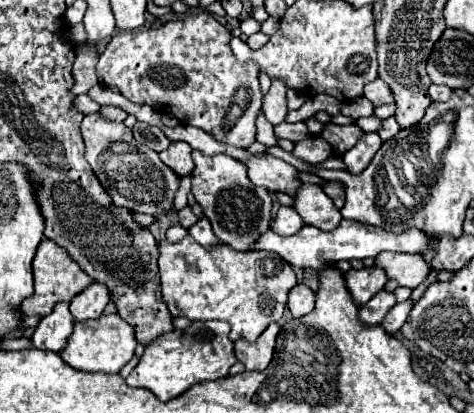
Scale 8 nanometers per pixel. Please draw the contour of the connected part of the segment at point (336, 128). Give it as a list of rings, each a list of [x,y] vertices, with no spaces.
[[[328,123],[324,125],[320,137],[326,139],[332,147],[332,155],[330,157],[342,157],[348,149],[352,149],[358,139],[364,135],[364,131],[354,123],[354,125],[334,125]]]

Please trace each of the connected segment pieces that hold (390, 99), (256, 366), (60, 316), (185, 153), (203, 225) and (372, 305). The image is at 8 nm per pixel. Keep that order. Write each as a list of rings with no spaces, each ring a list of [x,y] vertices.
[[[376,79],[372,83],[368,83],[364,87],[364,97],[370,99],[376,107],[378,105],[384,105],[384,103],[394,103],[394,95],[390,93],[388,85],[382,81],[382,79]]]
[[[274,323],[274,325],[266,327],[266,331],[262,333],[262,337],[258,337],[256,343],[236,341],[234,343],[236,359],[240,363],[244,363],[248,371],[262,371],[262,369],[266,369],[270,365],[270,361],[272,361],[272,353],[274,353],[278,331],[280,331],[280,327],[278,327],[278,323]]]
[[[60,303],[54,305],[52,313],[42,317],[34,335],[32,335],[32,343],[36,349],[48,349],[48,351],[62,351],[66,345],[66,339],[72,333],[74,327],[74,317],[70,313],[70,303]]]
[[[172,141],[170,147],[160,153],[160,159],[182,177],[182,175],[192,173],[192,169],[194,169],[190,153],[192,153],[192,147],[188,143],[184,143],[184,141]]]
[[[206,217],[198,219],[198,223],[188,229],[188,235],[192,235],[192,239],[196,239],[204,249],[214,249],[214,247],[222,245],[222,241],[218,241],[218,237],[214,235],[212,225]]]
[[[380,291],[380,293],[376,293],[376,297],[372,297],[366,305],[360,307],[358,319],[360,319],[364,325],[370,325],[370,327],[380,325],[382,319],[386,317],[386,313],[392,309],[394,303],[396,303],[394,293]]]

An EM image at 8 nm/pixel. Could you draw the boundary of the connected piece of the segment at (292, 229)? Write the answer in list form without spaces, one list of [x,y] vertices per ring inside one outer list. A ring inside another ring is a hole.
[[[280,205],[276,219],[272,223],[272,229],[280,235],[294,235],[304,227],[302,217],[298,215],[298,211],[294,209],[294,205]]]

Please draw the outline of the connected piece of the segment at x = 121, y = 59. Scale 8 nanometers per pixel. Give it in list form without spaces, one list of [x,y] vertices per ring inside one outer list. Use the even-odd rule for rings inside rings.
[[[208,11],[186,15],[182,21],[168,21],[158,29],[124,31],[114,35],[98,59],[96,75],[100,83],[118,87],[132,103],[150,105],[158,113],[172,113],[180,123],[194,125],[210,133],[220,143],[246,149],[256,139],[254,119],[262,109],[258,65],[236,61],[230,49],[230,33]]]

